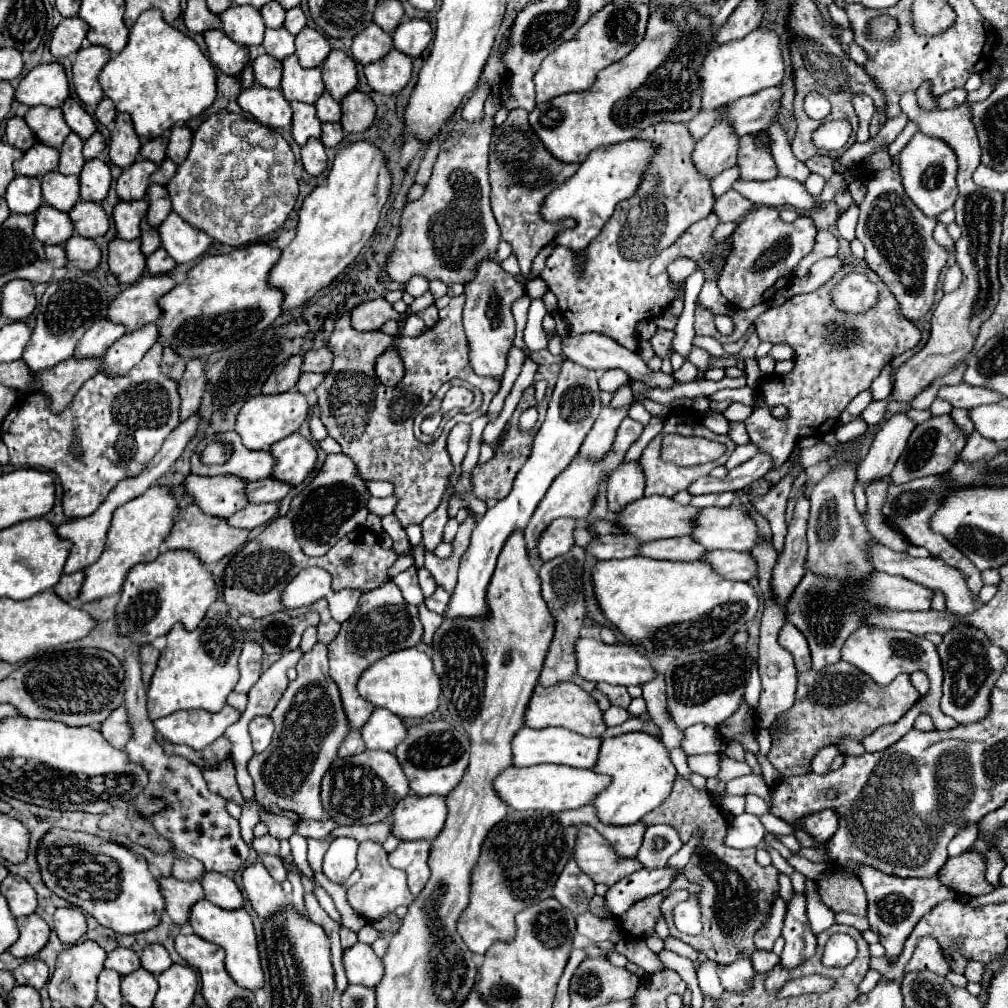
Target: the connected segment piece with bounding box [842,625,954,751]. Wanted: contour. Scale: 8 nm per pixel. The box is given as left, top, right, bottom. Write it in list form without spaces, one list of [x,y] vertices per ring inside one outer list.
[[[860,625],[844,643],[842,647],[842,659],[856,665],[862,673],[870,675],[876,683],[880,685],[888,685],[896,675],[900,673],[914,673],[914,671],[922,671],[928,675],[930,679],[930,691],[926,693],[926,697],[918,701],[905,715],[894,724],[884,725],[880,729],[876,729],[874,733],[866,735],[862,739],[862,745],[866,751],[882,751],[884,747],[890,747],[892,743],[898,741],[898,737],[890,737],[890,733],[908,733],[910,723],[908,719],[915,719],[920,713],[926,713],[932,717],[936,729],[952,729],[954,727],[954,719],[944,715],[940,709],[940,697],[942,697],[942,667],[940,667],[940,657],[936,647],[926,641],[924,637],[912,635],[908,631],[896,631],[896,629],[880,629],[880,627],[872,627],[872,625]]]

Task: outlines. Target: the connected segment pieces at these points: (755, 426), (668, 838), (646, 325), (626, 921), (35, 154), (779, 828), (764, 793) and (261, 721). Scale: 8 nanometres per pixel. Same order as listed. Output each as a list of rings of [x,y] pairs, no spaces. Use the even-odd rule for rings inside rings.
[[[846,265],[840,275],[844,277],[848,273],[864,273],[872,283],[876,283],[880,289],[880,301],[876,301],[876,309],[856,317],[840,313],[832,305],[832,285],[840,281],[838,277],[812,293],[794,295],[786,303],[766,309],[754,323],[760,341],[770,341],[774,345],[784,343],[794,351],[794,369],[790,373],[772,375],[772,381],[760,379],[758,397],[762,405],[756,407],[744,421],[750,443],[758,445],[760,453],[768,453],[772,457],[772,469],[778,469],[788,461],[798,439],[818,437],[834,429],[844,407],[858,393],[870,387],[888,359],[902,355],[920,341],[918,327],[900,313],[898,301],[872,269]],[[774,405],[788,407],[790,417],[786,421],[776,421],[770,415]]]
[[[652,825],[646,829],[638,861],[644,869],[660,869],[680,847],[682,841],[676,829],[672,829],[670,825]]]
[[[642,320],[636,325],[636,333],[641,340],[649,340],[656,329],[656,325],[651,320]]]
[[[678,875],[676,881],[672,881],[672,885],[664,891],[664,893],[656,893],[652,897],[644,897],[642,901],[638,901],[636,905],[632,905],[620,919],[622,919],[622,927],[626,933],[630,933],[632,937],[648,937],[654,931],[656,919],[660,917],[660,903],[676,889],[680,887],[690,887],[690,883],[686,881],[684,875]]]
[[[38,141],[24,153],[24,157],[20,161],[14,163],[14,171],[16,171],[16,175],[42,177],[50,171],[56,171],[58,161],[60,161],[60,151]]]
[[[772,813],[762,815],[760,821],[766,827],[766,831],[770,831],[770,833],[778,833],[778,835],[790,835],[792,833],[792,823],[786,823],[784,819],[774,817]]]
[[[744,775],[744,777],[734,777],[732,781],[726,783],[726,791],[730,795],[748,795],[748,793],[756,793],[757,796],[770,801],[768,795],[768,785],[764,783],[762,777],[756,775]]]
[[[254,717],[248,725],[248,731],[250,731],[254,751],[262,753],[272,741],[272,731],[274,731],[272,719],[270,717]]]

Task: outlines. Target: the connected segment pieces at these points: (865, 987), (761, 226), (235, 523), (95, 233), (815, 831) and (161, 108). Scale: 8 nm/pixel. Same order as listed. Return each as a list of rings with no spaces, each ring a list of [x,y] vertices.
[[[868,969],[868,973],[866,973],[864,981],[860,983],[860,995],[868,993],[870,989],[874,989],[874,987],[876,987],[876,983],[878,983],[880,979],[882,979],[882,977],[880,977],[880,973],[876,973],[874,969]]]
[[[758,205],[732,233],[732,251],[718,277],[718,287],[734,307],[750,309],[752,305],[772,299],[778,289],[790,283],[792,269],[814,247],[816,225],[810,217],[800,215],[794,223],[784,223],[780,219],[776,223],[772,213],[778,215],[778,209]]]
[[[262,503],[262,505],[246,505],[240,513],[228,517],[228,525],[240,529],[254,529],[260,525],[268,525],[278,517],[278,503]]]
[[[78,201],[76,207],[70,211],[70,219],[74,223],[74,229],[82,237],[102,237],[110,229],[110,217],[102,209],[100,203],[90,203],[90,201]]]
[[[826,809],[826,811],[806,815],[804,819],[798,821],[798,825],[804,825],[804,829],[808,829],[808,833],[812,833],[812,837],[816,837],[816,841],[820,841],[820,845],[824,845],[824,841],[828,841],[836,833],[838,815],[830,809]]]
[[[148,9],[138,17],[124,51],[104,65],[100,85],[104,95],[114,101],[116,111],[132,117],[142,141],[156,139],[170,127],[202,115],[216,99],[214,67],[198,43],[170,27],[158,9]]]

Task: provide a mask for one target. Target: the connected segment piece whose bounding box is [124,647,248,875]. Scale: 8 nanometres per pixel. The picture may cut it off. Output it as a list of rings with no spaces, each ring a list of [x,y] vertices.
[[[130,647],[126,651],[124,667],[124,707],[128,711],[128,725],[132,727],[132,737],[126,743],[124,753],[128,759],[132,759],[132,763],[140,763],[144,769],[148,769],[148,785],[136,795],[136,799],[132,799],[134,809],[144,819],[148,819],[164,839],[172,843],[176,853],[200,859],[208,871],[228,875],[236,869],[242,869],[248,857],[248,845],[240,835],[238,821],[226,811],[226,799],[206,787],[202,769],[198,765],[184,761],[184,757],[172,757],[164,753],[162,743],[156,741],[154,725],[146,715],[146,689],[140,679],[138,653],[130,653]]]

